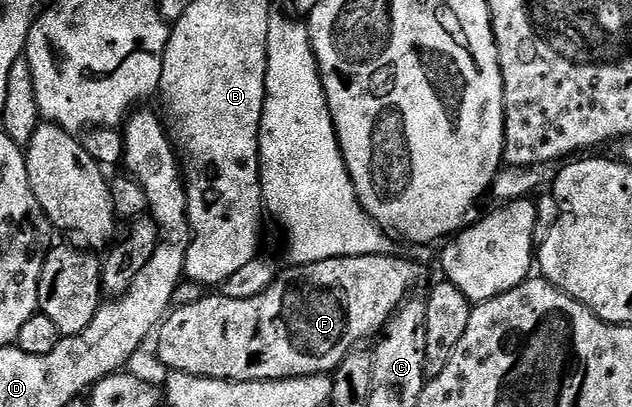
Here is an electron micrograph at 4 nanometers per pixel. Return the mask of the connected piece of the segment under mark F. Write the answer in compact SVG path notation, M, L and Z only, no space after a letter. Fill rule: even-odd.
M391 253L375 254L374 256L346 256L345 258L331 258L330 260L322 260L315 262L309 266L292 266L289 274L284 274L275 279L272 285L267 286L258 296L250 296L246 300L238 300L237 298L228 298L222 292L212 292L207 296L201 296L195 302L191 302L189 306L182 306L173 309L167 315L163 324L159 327L158 354L161 356L162 362L168 366L169 371L177 370L178 372L186 372L194 376L202 376L203 378L217 378L218 380L226 380L227 382L273 382L274 380L282 380L290 378L299 380L306 376L314 376L315 374L331 375L344 362L344 359L357 349L367 338L375 339L391 321L396 311L413 293L411 291L424 278L424 270L416 262L411 262L408 258L392 258Z

